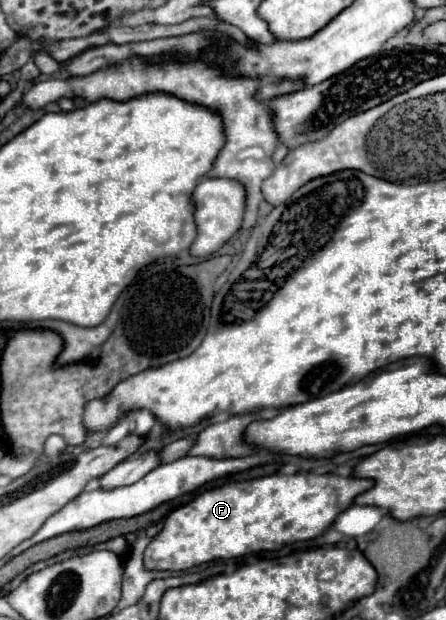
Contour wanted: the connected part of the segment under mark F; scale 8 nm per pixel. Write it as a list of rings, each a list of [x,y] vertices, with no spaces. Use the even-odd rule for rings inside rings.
[[[274,474],[204,490],[166,518],[162,532],[144,552],[144,566],[148,566],[148,570],[178,572],[212,560],[278,550],[290,542],[318,538],[346,508],[354,504],[356,496],[372,486],[374,480],[354,476]]]

